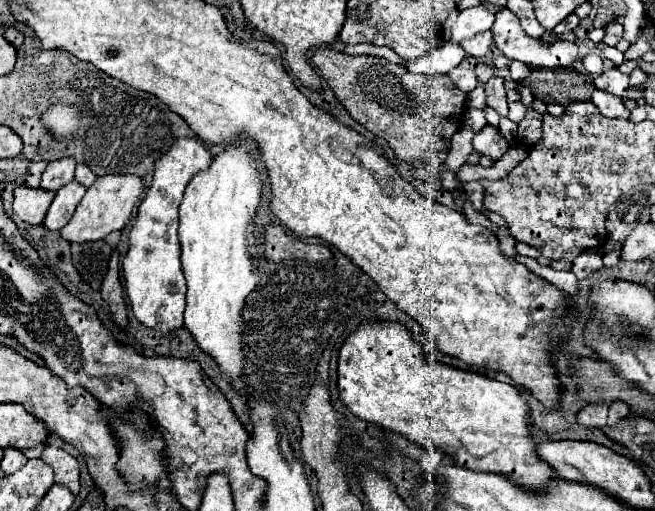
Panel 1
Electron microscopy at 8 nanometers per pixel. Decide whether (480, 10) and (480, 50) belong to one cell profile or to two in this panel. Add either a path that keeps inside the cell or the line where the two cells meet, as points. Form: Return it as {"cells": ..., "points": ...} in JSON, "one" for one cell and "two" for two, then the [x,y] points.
{"cells":"two","points":[[460,44],[460,41],[474,38],[477,34],[491,30]]}

